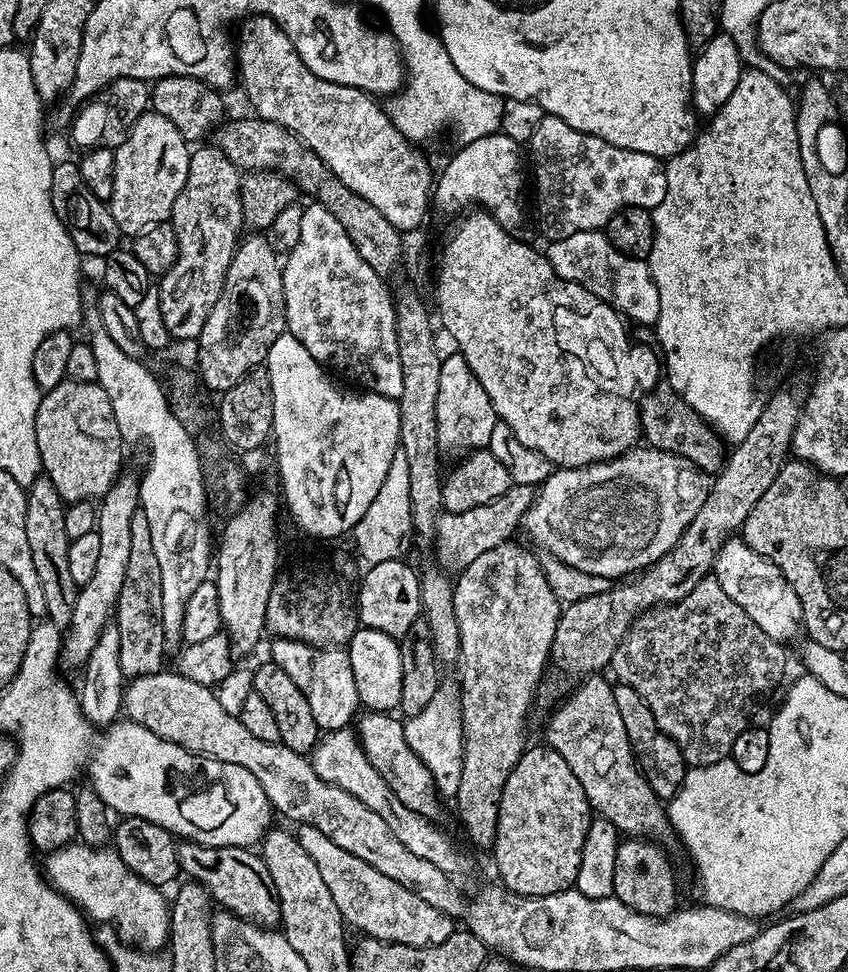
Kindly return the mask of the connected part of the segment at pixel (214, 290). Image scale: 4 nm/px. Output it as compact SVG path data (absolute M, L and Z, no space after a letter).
M209 146L192 152L186 186L182 186L182 194L178 194L174 202L170 221L174 234L178 234L178 258L174 266L166 270L164 276L159 277L160 289L157 292L155 289L154 292L154 300L156 296L157 302L160 303L160 320L173 341L199 338L202 326L206 326L206 318L210 318L210 310L214 310L214 302L218 302L218 294L222 294L228 267L236 253L236 245L242 239L244 228L241 179L241 170L236 168L222 149Z

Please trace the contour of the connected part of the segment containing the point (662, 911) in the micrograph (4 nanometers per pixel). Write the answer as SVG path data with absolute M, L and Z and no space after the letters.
M624 838L618 846L618 854L614 854L614 890L616 896L630 910L638 910L638 914L647 916L669 916L677 911L676 876L672 873L672 864L663 852L659 843L643 838Z

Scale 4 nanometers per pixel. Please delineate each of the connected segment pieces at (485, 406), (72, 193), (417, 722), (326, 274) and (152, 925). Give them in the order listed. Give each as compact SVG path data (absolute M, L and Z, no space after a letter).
M459 354L445 355L440 361L442 375L438 377L438 446L441 453L453 452L456 458L477 450L487 449L490 434L498 423L490 397L482 390L482 382L474 378L474 370L466 366L466 358Z
M64 160L55 165L52 170L52 201L58 218L66 226L70 238L75 242L76 249L85 257L97 256L103 258L117 251L119 240L122 240L122 233L110 214L107 203L98 198L86 186L82 179L79 163Z
M441 683L440 689L430 698L419 714L404 720L406 742L410 742L410 750L418 754L418 758L426 766L432 776L432 783L441 797L455 797L458 782L462 782L462 758L464 757L464 727L462 726L462 710L460 709L461 693L455 683Z
M315 202L304 208L302 235L298 237L298 246L287 256L282 264L286 330L329 373L345 376L340 378L353 380L348 382L399 401L402 361L398 358L396 305L393 293L388 293L384 285L387 284L385 277L370 270L370 262L358 254L342 222Z
M81 842L47 853L42 871L52 887L71 900L89 921L113 924L129 945L140 950L160 950L170 940L170 900L157 885L146 882L126 866L115 847L92 848Z

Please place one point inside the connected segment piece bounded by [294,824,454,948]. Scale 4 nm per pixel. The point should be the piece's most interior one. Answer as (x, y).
(375, 905)

